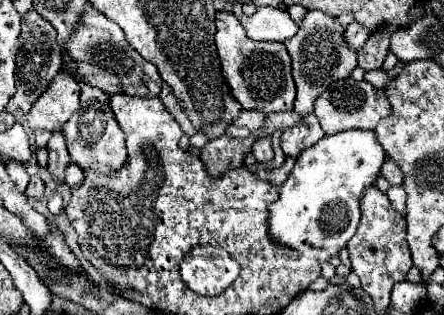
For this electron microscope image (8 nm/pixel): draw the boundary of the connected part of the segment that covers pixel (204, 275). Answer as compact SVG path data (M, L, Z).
M196 246L180 262L186 286L202 296L224 292L238 276L240 264L228 254L216 254L216 246Z

